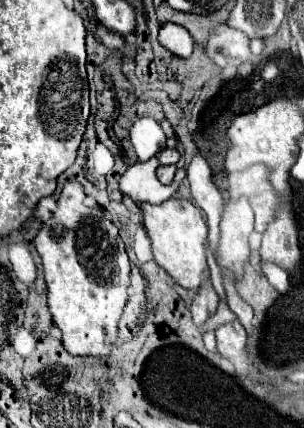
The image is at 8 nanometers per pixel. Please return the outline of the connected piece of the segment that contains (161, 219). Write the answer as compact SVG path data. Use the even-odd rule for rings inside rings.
M170 198L162 204L138 204L142 210L142 226L152 242L154 260L182 286L188 290L196 290L208 276L208 264L206 264L206 252L204 242L208 234L208 226L204 220L204 214L198 206L194 206L188 200Z

